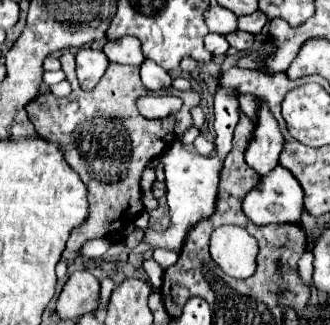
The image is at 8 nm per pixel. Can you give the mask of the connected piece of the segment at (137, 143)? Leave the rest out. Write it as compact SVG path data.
M62 53L60 63L66 79L72 85L72 93L66 99L56 99L52 93L38 95L32 103L28 103L26 111L40 137L56 137L56 143L60 143L66 155L66 163L80 175L82 183L86 183L88 189L90 215L86 217L86 223L82 223L82 227L76 227L70 233L62 255L66 261L74 261L84 241L112 235L138 217L138 213L142 211L142 193L138 189L138 183L146 163L164 153L174 143L174 137L178 139L180 133L184 133L192 125L190 109L200 103L200 95L194 89L176 91L176 95L182 95L184 101L182 109L176 115L164 119L146 119L138 111L136 99L150 91L142 85L138 67L110 63L98 87L84 91L78 85L74 73L74 55Z

